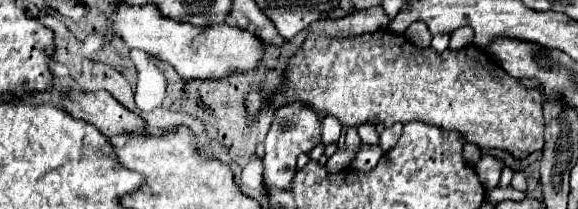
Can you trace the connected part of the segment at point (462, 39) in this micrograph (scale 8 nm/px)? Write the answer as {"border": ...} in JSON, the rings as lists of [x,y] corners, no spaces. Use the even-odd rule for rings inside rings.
{"border":[[[463,27],[463,29],[455,31],[455,33],[451,33],[451,43],[449,43],[449,47],[451,47],[451,49],[461,49],[461,47],[469,45],[471,41],[473,41],[471,27]]]}

